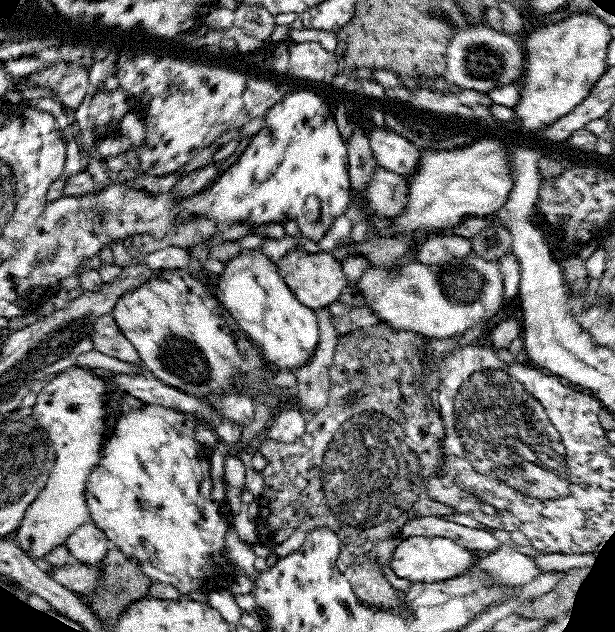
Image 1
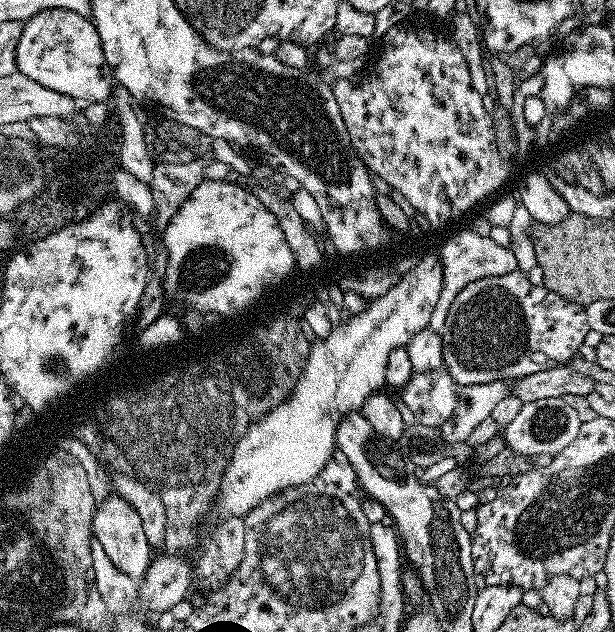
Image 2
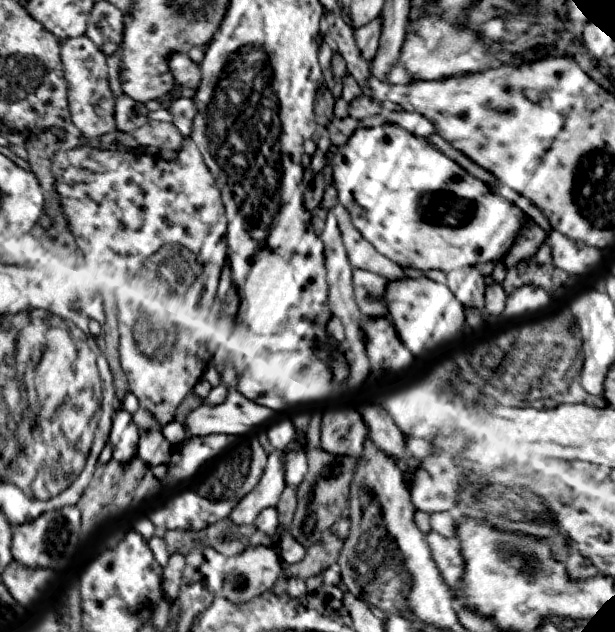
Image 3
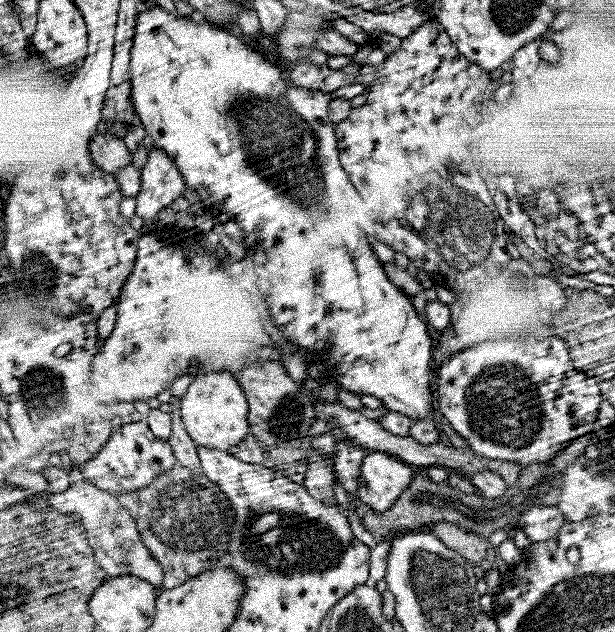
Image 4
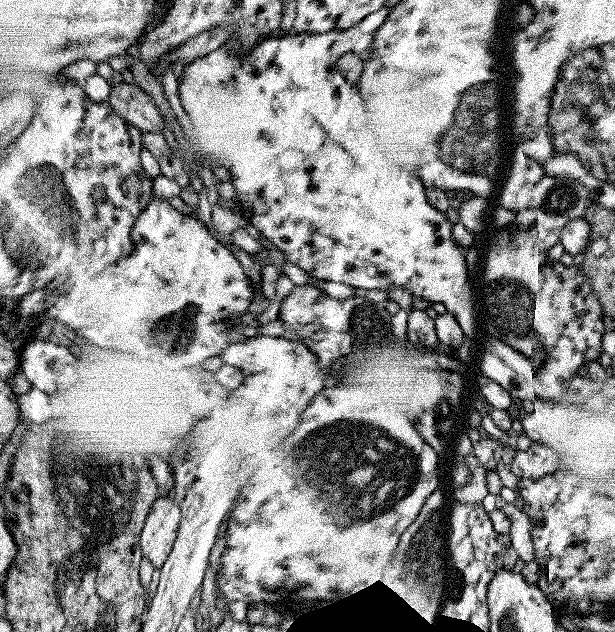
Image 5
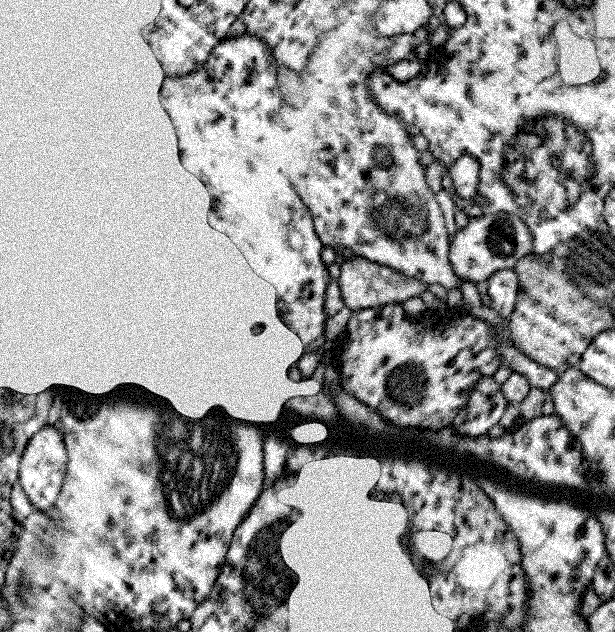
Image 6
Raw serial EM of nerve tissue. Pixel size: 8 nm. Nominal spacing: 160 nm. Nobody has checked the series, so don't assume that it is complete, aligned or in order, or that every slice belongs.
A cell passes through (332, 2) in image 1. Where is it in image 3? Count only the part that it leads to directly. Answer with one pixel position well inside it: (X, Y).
(124, 436)

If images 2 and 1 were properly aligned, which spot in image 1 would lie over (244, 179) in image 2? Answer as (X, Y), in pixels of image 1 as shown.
(129, 291)

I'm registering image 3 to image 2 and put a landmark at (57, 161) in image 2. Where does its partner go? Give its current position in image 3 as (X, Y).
(425, 16)

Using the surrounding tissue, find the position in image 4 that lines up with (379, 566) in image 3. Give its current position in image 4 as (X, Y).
(438, 594)

